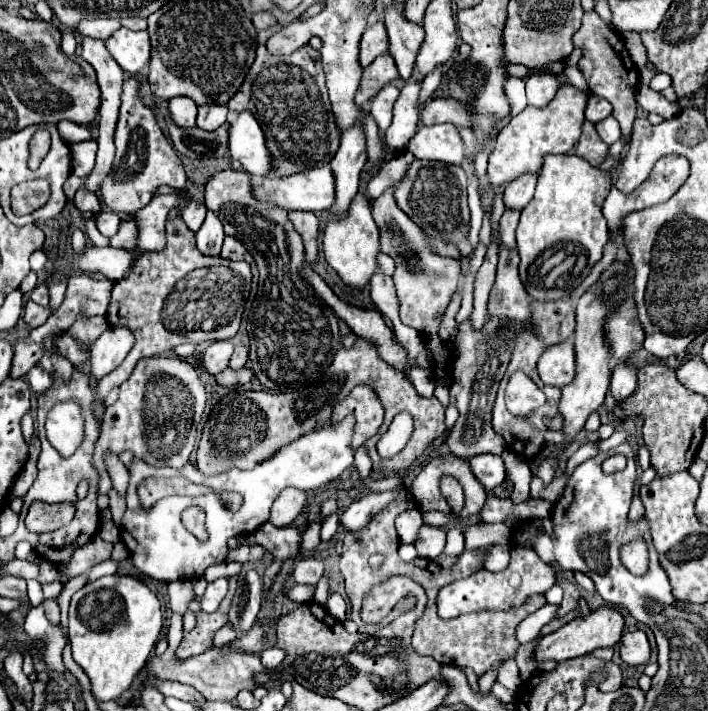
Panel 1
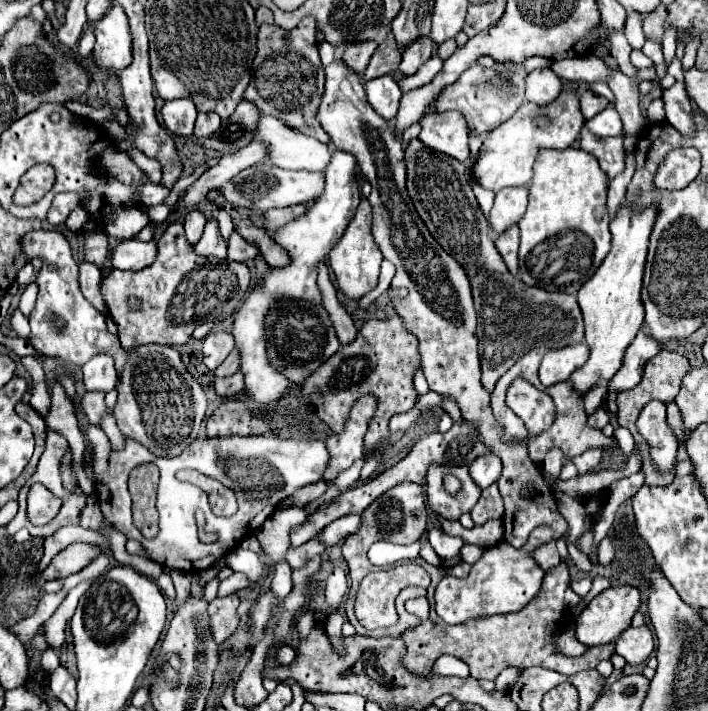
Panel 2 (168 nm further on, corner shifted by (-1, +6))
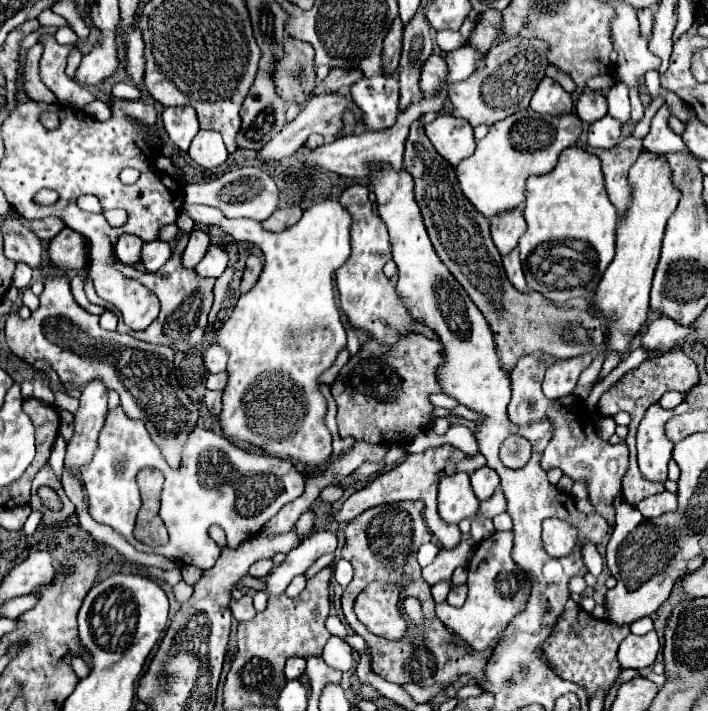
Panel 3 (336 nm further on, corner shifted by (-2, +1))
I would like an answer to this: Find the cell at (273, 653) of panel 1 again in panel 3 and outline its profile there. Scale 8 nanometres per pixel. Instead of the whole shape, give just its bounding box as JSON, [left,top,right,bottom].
[285,658,305,680]

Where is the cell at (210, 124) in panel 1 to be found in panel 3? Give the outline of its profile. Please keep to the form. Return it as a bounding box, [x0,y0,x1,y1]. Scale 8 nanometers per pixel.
[189,130,227,168]

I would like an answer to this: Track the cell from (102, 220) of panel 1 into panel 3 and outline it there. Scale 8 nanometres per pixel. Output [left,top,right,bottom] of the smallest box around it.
[115,234,143,266]

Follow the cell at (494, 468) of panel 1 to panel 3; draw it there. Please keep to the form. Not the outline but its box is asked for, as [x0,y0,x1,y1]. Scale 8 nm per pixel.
[471,466,499,500]

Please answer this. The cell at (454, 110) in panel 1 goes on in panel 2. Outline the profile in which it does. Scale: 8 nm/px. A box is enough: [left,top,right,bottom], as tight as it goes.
[436,63,524,135]

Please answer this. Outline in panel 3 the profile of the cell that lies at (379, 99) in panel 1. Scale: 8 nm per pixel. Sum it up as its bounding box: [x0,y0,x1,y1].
[351,74,399,130]

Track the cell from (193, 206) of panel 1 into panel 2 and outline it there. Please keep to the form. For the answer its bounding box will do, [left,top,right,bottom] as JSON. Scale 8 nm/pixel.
[184,211,206,245]

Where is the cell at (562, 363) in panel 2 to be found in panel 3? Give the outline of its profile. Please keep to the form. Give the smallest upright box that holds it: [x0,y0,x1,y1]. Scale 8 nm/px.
[543,354,593,398]

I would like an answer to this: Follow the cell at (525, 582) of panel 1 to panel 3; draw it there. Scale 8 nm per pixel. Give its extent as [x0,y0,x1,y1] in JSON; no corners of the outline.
[435,532,531,652]

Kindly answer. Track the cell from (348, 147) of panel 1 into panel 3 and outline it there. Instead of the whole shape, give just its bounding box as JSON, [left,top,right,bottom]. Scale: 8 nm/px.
[183,198,351,468]

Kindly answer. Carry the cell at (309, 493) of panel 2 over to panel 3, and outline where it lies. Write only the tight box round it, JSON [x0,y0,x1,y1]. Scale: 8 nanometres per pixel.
[321,486,343,502]

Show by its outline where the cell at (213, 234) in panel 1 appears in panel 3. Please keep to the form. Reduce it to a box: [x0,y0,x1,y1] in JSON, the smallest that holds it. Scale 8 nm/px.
[195,244,229,278]

